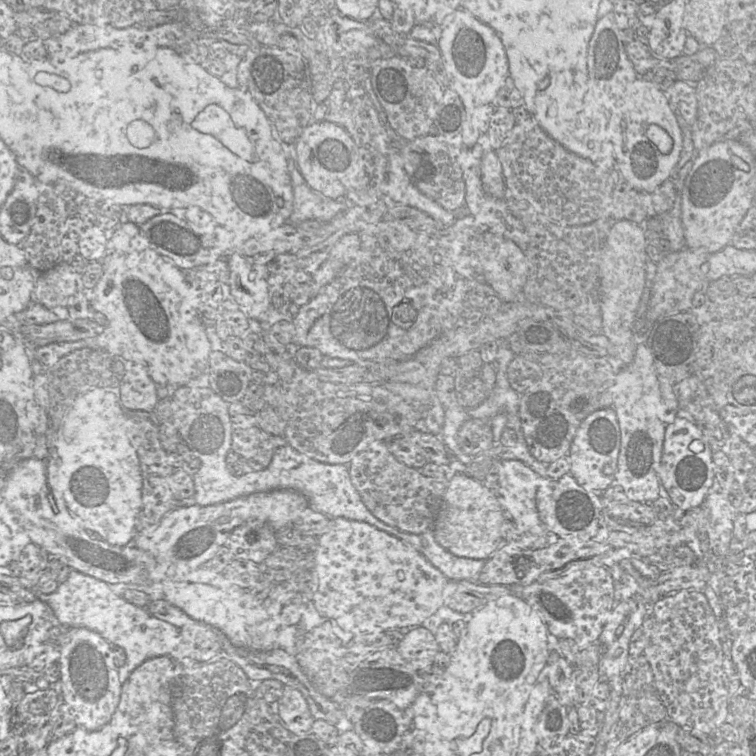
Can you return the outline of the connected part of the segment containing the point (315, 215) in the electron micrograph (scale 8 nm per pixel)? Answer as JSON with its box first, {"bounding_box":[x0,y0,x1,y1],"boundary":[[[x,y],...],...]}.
{"bounding_box":[288,158,349,225],"boundary":[[[294,158],[289,159],[288,169],[294,195],[293,211],[288,223],[297,225],[309,219],[327,223],[349,207],[345,199],[332,199],[311,187],[299,171]]]}

